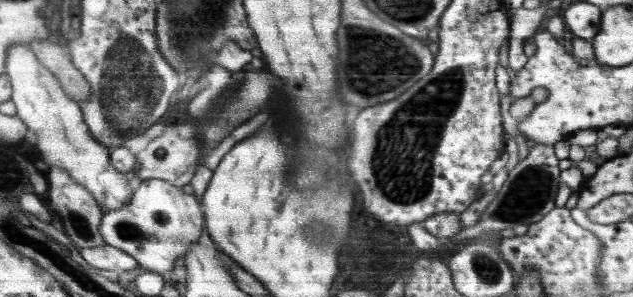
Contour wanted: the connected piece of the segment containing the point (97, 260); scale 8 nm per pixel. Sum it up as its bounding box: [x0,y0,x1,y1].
[80,244,138,273]

